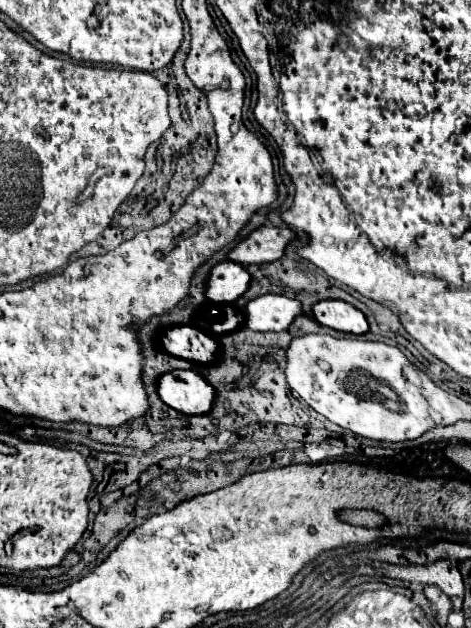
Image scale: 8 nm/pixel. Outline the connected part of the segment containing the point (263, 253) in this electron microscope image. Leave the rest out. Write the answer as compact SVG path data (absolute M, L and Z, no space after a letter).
M259 227L239 241L227 255L227 259L251 265L251 263L271 263L283 257L285 245L293 239L289 227Z

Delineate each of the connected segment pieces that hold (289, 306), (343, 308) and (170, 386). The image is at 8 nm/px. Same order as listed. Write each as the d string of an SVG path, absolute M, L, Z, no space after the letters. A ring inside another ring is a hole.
M259 295L251 299L245 307L245 327L251 331L285 331L291 321L305 313L301 309L301 303L295 299L289 299L285 295Z
M337 299L317 301L311 307L311 315L315 317L317 323L331 327L335 331L343 331L343 333L363 335L369 329L367 319L359 309L355 309L353 305L345 301L337 301Z
M169 371L157 379L161 401L183 415L203 415L211 409L215 391L195 371Z

